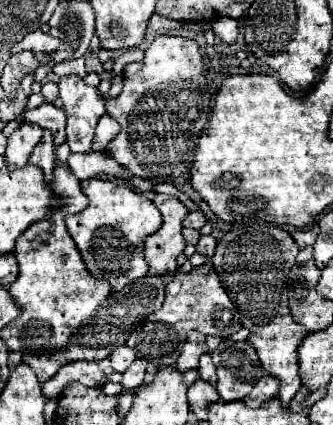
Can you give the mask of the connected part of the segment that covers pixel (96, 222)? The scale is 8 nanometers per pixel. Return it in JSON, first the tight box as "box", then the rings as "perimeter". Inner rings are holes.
{"box":[65,177,161,291],"perimeter":[[[91,177],[81,181],[81,189],[89,197],[89,205],[85,211],[65,219],[67,231],[73,237],[87,271],[99,281],[109,281],[109,285],[119,291],[127,283],[147,275],[143,241],[161,227],[161,213],[145,195],[117,181]]]}

